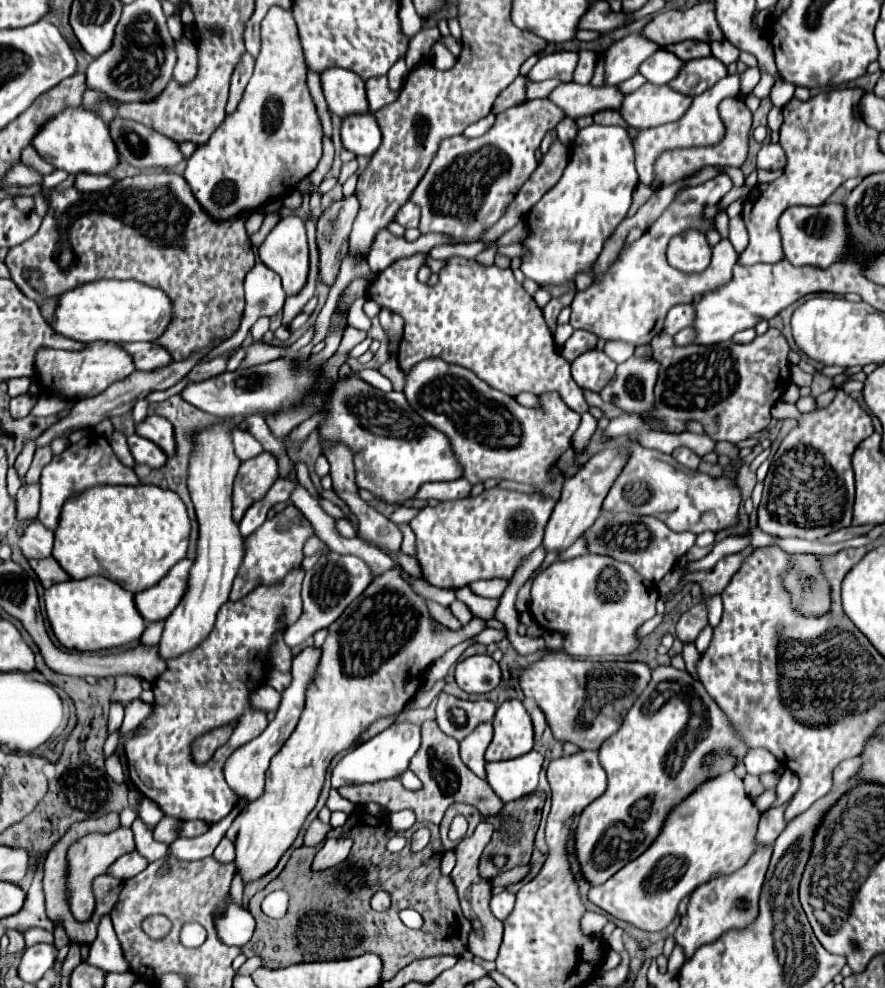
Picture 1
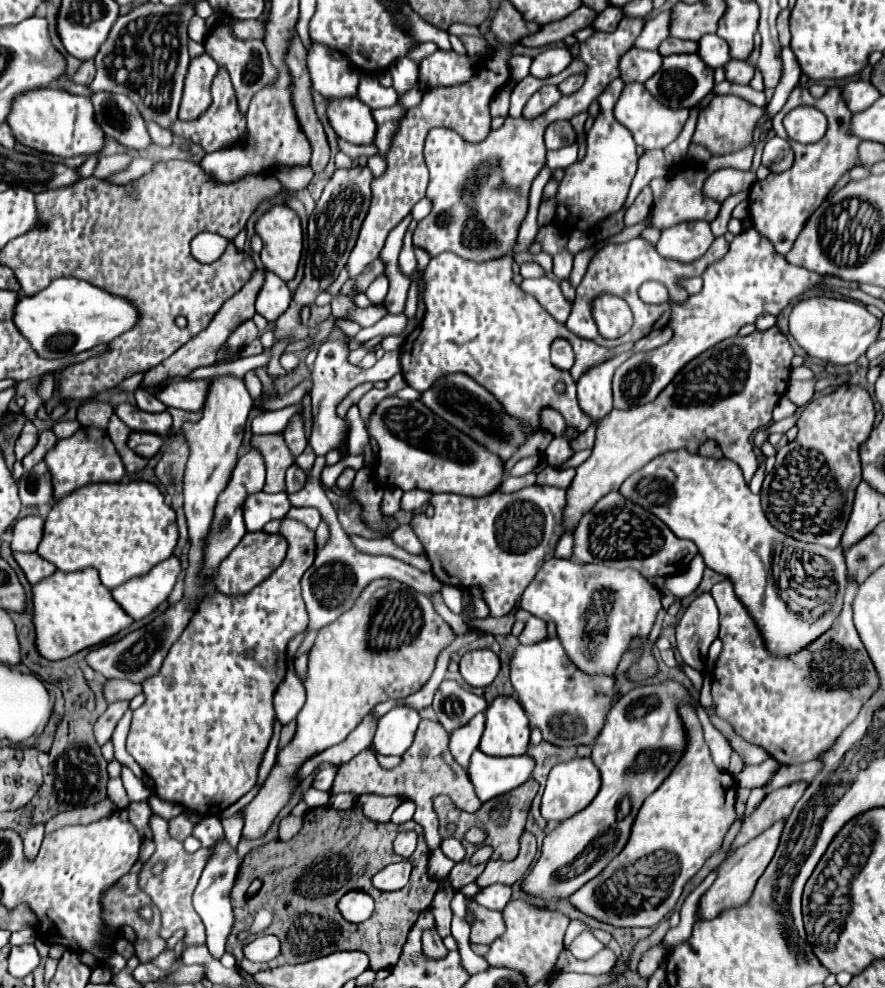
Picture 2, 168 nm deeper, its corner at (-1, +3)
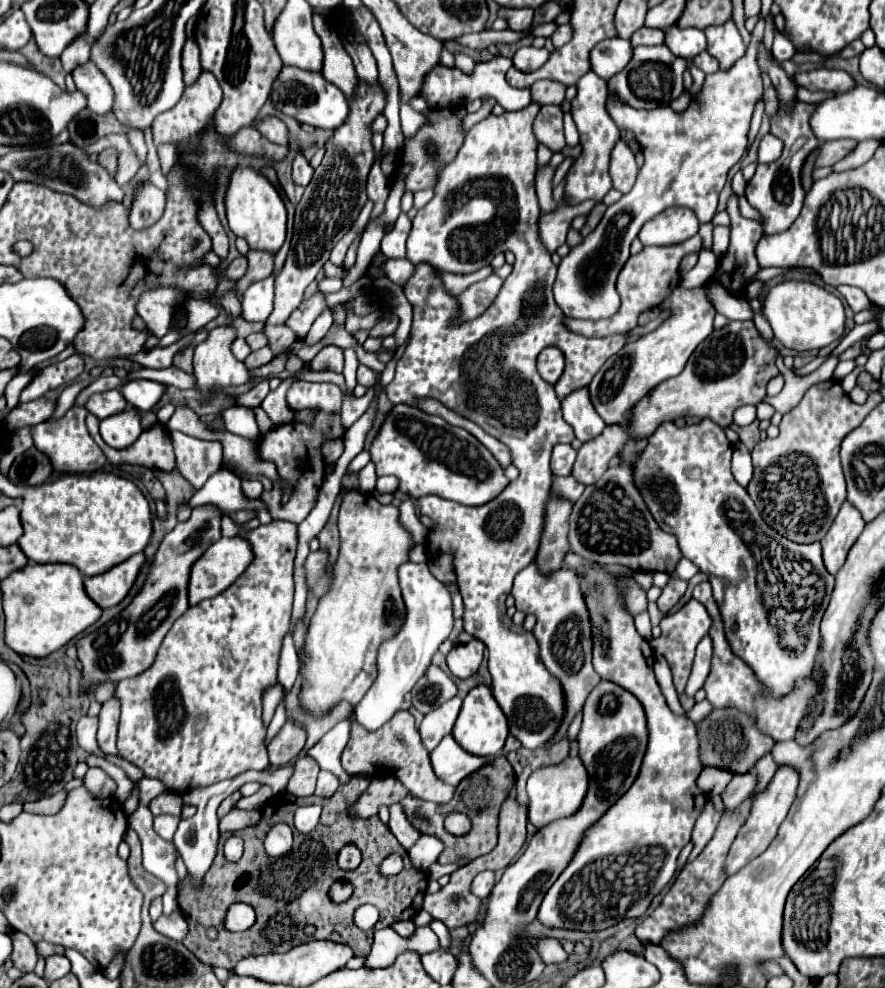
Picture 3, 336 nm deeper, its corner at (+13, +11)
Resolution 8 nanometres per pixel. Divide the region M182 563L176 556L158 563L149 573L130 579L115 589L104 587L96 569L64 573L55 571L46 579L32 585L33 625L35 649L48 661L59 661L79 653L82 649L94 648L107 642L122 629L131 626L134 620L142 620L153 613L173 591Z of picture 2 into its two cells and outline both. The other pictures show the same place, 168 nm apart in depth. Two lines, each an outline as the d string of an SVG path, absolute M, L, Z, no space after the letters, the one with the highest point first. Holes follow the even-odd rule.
M171 556L149 573L112 589L111 597L129 617L142 620L170 596L182 571L181 566L180 559Z
M85 568L70 573L57 570L32 586L35 649L40 657L48 661L66 659L82 649L104 644L134 621L117 606L111 590L99 580L96 569Z

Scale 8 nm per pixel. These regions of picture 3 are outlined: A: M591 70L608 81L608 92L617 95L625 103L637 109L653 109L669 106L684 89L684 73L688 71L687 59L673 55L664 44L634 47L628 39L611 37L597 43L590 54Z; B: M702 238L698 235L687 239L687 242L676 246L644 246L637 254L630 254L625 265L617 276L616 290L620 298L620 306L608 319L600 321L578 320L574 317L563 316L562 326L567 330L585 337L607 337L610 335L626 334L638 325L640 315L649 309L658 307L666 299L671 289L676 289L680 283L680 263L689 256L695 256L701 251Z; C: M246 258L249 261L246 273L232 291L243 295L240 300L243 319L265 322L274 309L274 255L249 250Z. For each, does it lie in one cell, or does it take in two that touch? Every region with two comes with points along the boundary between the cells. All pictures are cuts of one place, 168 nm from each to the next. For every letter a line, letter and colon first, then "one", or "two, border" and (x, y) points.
A: two, border (634, 47), (627, 65), (608, 82)
B: one
C: two, border (273, 274), (266, 275), (257, 280), (243, 294)

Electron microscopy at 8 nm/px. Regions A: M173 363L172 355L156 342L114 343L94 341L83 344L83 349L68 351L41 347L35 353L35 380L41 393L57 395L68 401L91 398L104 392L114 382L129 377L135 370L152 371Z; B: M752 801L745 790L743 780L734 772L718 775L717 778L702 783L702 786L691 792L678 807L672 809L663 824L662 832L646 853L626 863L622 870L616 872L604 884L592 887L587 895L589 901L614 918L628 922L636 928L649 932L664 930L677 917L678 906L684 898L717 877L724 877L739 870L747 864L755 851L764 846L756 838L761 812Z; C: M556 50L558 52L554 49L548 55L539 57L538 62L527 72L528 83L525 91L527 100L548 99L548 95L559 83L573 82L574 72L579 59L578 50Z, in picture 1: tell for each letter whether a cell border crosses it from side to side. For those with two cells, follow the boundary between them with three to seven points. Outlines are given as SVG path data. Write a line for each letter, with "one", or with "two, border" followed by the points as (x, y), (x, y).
A: two, border (119, 344), (131, 355), (133, 363), (137, 368)
B: one
C: two, border (528, 81), (537, 82), (554, 78), (559, 82)

